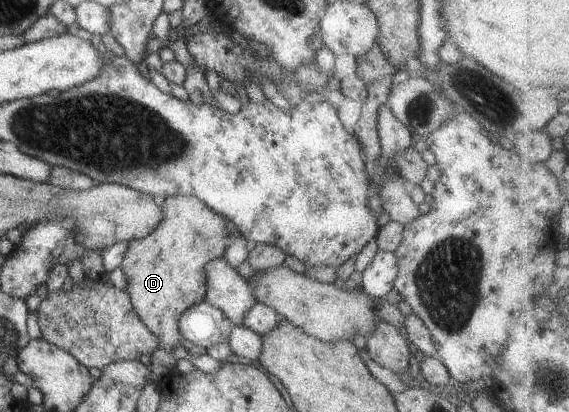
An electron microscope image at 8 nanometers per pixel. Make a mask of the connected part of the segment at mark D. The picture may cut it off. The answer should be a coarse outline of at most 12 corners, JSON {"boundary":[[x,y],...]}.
{"boundary":[[166,197],[120,264],[132,307],[158,340],[157,383],[178,364],[182,312],[205,299],[206,264],[228,220]]}

